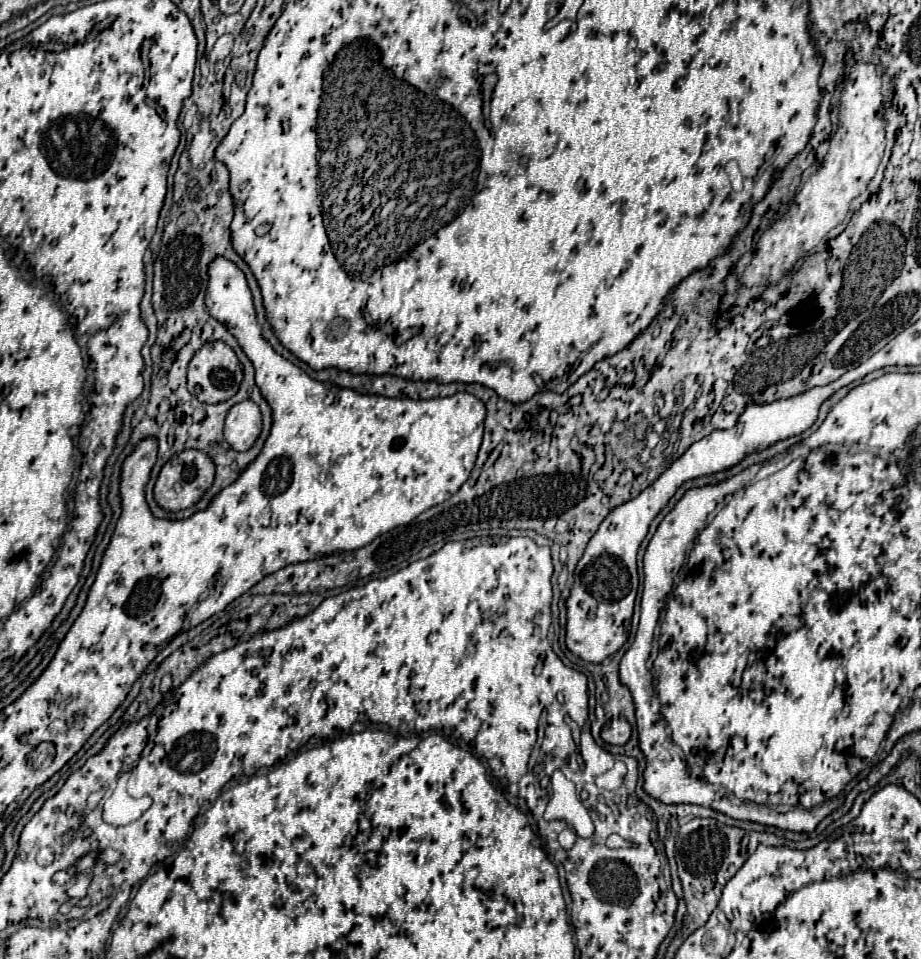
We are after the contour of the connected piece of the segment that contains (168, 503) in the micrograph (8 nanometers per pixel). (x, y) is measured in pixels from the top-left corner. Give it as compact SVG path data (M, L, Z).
M185 449L179 455L173 455L159 471L159 477L153 487L155 501L167 509L167 511L179 511L195 505L201 495L209 489L209 483L213 483L213 461L209 455L197 449Z

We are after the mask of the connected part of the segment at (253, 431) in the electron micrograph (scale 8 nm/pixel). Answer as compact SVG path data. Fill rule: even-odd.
M253 401L233 405L225 419L225 439L235 451L247 451L261 431L259 407Z

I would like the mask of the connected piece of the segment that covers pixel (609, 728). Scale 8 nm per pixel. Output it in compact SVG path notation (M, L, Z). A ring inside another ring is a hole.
M611 719L601 729L601 739L609 745L625 745L631 737L631 725L625 719Z

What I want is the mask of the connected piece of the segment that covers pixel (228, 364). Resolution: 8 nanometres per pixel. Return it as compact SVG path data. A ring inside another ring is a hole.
M207 341L189 361L187 369L187 389L193 397L197 397L201 403L219 403L229 397L233 397L241 385L243 369L233 349L221 341Z

